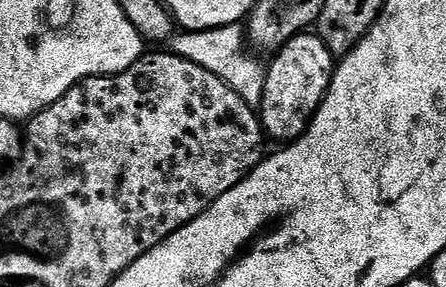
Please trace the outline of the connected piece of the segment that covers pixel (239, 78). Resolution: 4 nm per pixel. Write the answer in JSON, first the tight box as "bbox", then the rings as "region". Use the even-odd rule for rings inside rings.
{"bbox":[170,25,264,104],"region":[[[238,25],[218,26],[212,30],[196,30],[194,32],[179,32],[170,39],[170,53],[186,62],[199,66],[207,71],[213,78],[218,78],[222,85],[231,91],[236,99],[244,98],[251,104],[258,103],[263,95],[264,67],[258,66],[252,55],[239,54],[239,38],[241,42],[241,30]]]}

